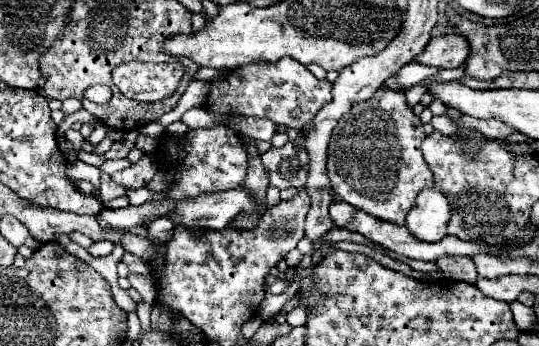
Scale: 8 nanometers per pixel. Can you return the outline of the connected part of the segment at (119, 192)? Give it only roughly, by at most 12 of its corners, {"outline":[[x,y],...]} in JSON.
{"outline":[[100,172],[102,184],[98,198],[102,204],[126,194],[106,172]]}

